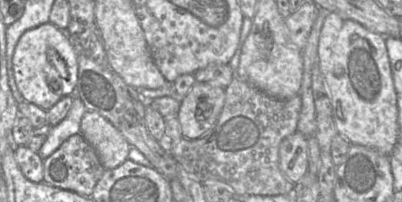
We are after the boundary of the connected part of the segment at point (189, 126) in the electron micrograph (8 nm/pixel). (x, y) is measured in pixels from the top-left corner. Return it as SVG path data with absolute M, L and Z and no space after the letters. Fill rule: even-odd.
M196 82L181 98L177 114L181 133L186 139L199 139L216 124L225 101L225 89Z

